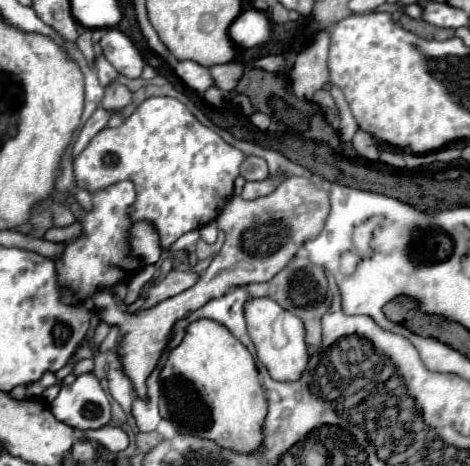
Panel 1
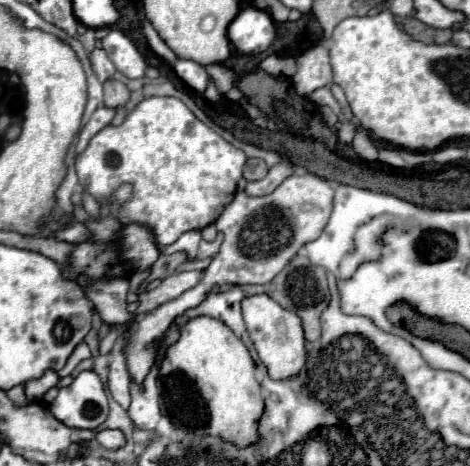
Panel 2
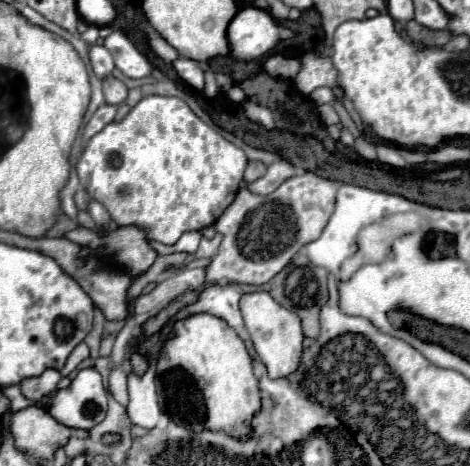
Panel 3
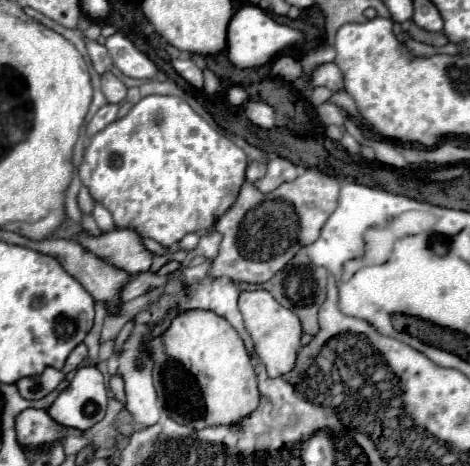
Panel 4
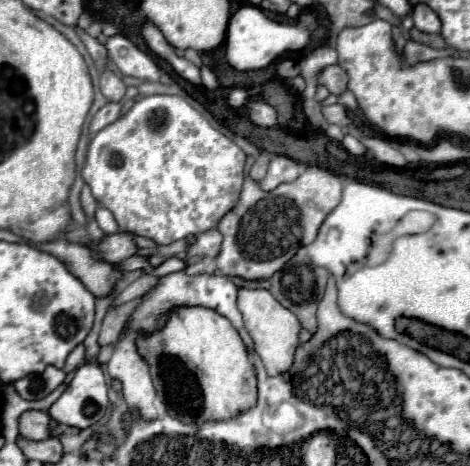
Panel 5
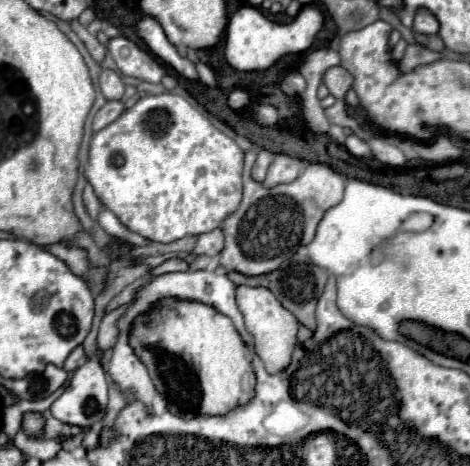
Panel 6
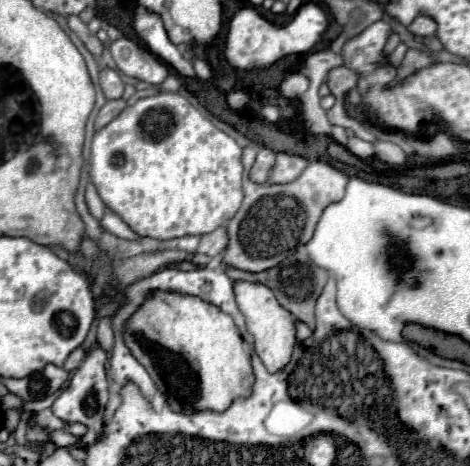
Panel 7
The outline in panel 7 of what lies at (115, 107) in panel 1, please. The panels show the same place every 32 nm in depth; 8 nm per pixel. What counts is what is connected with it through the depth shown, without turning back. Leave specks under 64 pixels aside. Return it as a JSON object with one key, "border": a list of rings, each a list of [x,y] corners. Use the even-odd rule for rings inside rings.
{"border":[[[104,68],[100,70],[100,88],[108,100],[116,100],[116,98],[122,98],[124,82],[116,70]]]}

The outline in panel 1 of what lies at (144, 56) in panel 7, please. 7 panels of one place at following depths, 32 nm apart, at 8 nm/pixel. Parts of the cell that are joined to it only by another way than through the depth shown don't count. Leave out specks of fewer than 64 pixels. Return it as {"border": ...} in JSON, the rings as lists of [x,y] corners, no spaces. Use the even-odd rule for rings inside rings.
{"border":[[[110,28],[106,30],[106,34],[100,40],[102,46],[102,54],[104,58],[124,76],[128,78],[138,78],[142,68],[144,68],[144,60],[140,56],[140,52],[136,50],[136,46],[132,44],[132,40],[128,36],[124,36],[120,30]]]}

